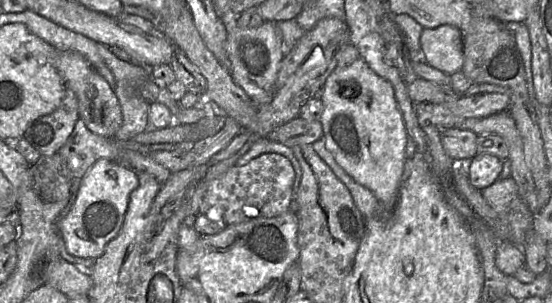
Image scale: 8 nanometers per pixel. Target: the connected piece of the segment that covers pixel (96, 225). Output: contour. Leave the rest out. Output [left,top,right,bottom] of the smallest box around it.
[60,159,139,260]

